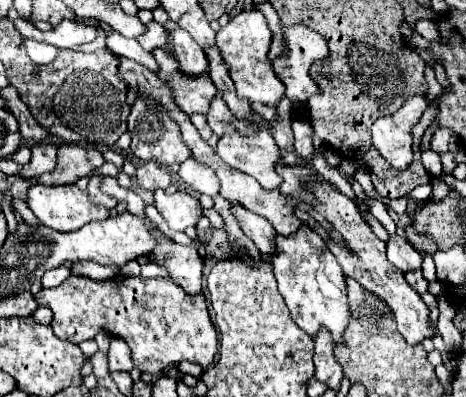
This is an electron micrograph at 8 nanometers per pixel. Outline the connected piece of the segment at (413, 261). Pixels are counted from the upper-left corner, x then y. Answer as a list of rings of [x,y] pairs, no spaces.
[[[396,234],[391,235],[389,242],[387,242],[387,256],[403,272],[421,270],[423,257],[419,252],[415,252],[415,248],[405,238]]]

